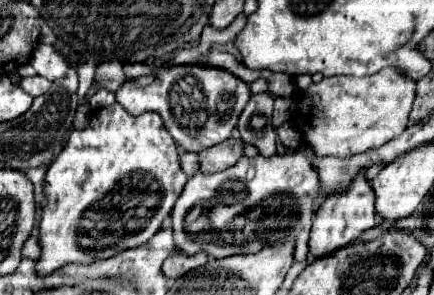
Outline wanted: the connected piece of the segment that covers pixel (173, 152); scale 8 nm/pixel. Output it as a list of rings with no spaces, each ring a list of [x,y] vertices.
[[[117,101],[109,107],[95,109],[89,117],[89,125],[71,133],[65,149],[47,169],[47,205],[43,207],[39,223],[41,257],[37,263],[37,273],[53,273],[67,263],[91,263],[97,259],[107,259],[123,249],[147,243],[157,229],[161,229],[161,223],[173,209],[185,181],[187,175],[179,165],[177,145],[157,113],[149,111],[133,117],[121,105],[117,105]]]

